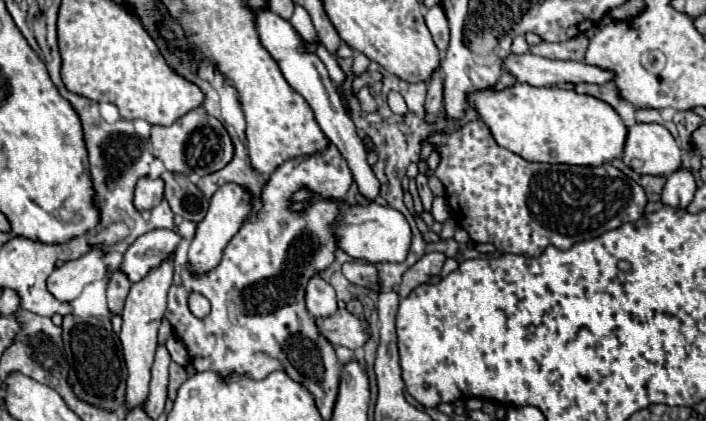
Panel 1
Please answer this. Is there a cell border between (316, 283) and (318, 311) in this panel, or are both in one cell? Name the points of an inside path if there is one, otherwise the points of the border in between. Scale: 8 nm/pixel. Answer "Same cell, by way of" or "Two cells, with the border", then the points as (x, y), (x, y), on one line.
Same cell, by way of (328, 295)

